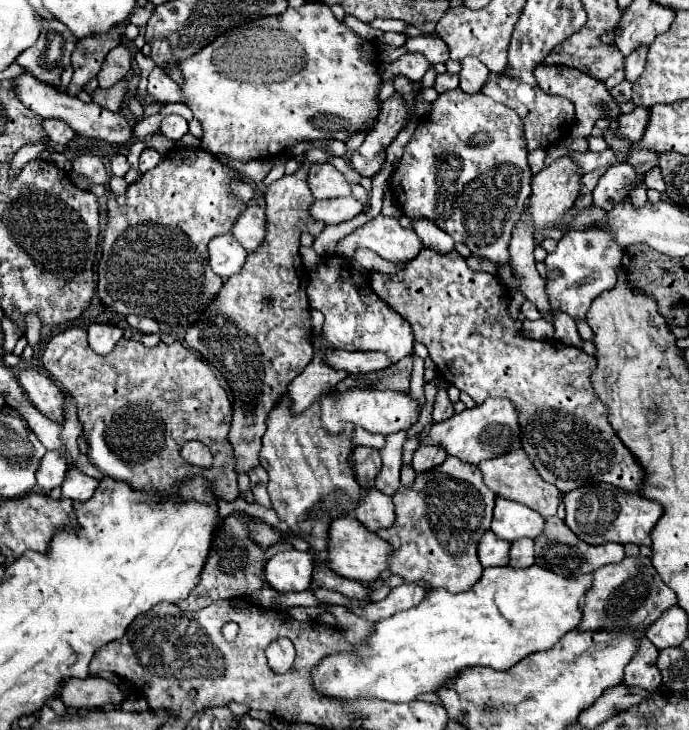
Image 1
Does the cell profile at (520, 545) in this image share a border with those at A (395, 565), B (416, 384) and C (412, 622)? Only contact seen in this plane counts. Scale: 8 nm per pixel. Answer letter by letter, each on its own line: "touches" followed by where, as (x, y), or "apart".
A: apart
B: apart
C: touches (520, 567)

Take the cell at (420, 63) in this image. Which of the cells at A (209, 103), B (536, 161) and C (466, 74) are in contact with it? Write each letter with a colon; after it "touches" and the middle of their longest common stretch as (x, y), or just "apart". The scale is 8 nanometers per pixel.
A: touches (380, 72)
B: apart
C: apart

